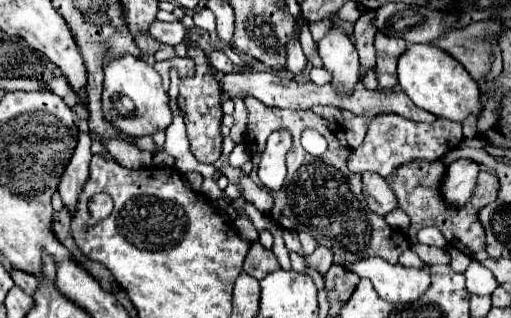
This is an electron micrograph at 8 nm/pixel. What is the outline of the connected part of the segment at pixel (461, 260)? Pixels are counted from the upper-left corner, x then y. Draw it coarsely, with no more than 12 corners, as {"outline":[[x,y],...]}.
{"outline":[[447,248],[451,270],[463,274],[469,266],[471,258],[455,250]]}

